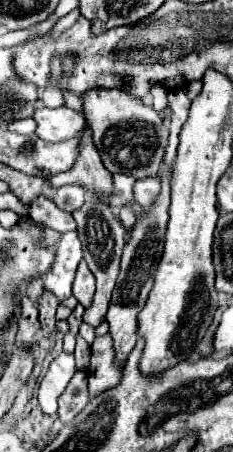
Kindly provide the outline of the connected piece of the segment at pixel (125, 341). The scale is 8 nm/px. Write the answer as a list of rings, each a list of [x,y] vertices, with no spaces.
[[[169,173],[161,175],[161,193],[157,201],[151,205],[149,211],[143,213],[141,221],[133,227],[131,237],[123,249],[121,257],[121,273],[117,279],[117,287],[113,291],[113,299],[107,311],[107,323],[109,323],[109,335],[113,339],[115,349],[115,361],[123,365],[127,361],[129,351],[133,351],[137,343],[137,313],[143,309],[147,295],[153,287],[153,277],[163,253],[163,241],[165,241],[165,227],[167,227],[167,209],[169,209]]]

